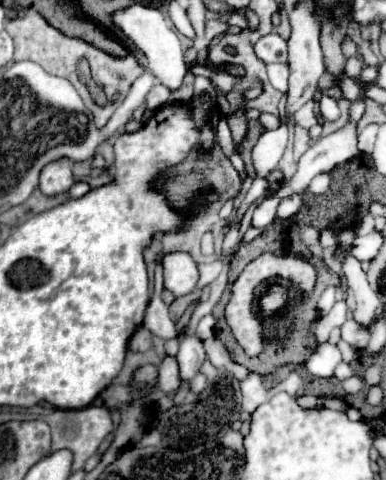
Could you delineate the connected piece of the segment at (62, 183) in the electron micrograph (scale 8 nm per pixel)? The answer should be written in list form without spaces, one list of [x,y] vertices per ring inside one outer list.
[[[60,159],[50,165],[46,165],[40,173],[40,191],[46,197],[56,197],[66,193],[74,185],[72,177],[72,161]]]

